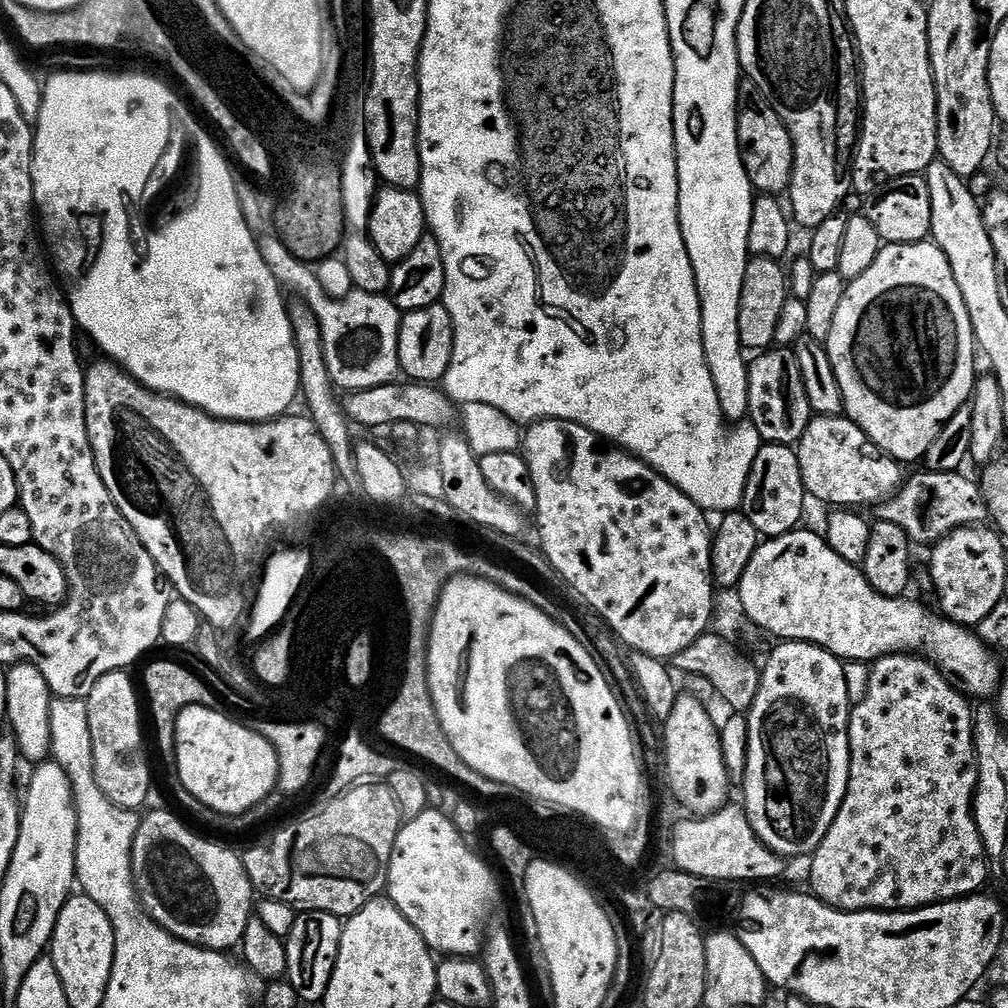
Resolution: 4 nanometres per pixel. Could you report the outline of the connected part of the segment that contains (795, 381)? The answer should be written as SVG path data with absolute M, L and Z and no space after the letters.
M779 346L761 351L757 356L760 357L748 365L747 419L758 430L761 441L795 446L814 415L798 358L791 347Z

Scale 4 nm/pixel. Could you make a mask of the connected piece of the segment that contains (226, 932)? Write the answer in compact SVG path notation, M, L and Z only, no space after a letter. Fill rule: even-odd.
M152 812L140 822L132 847L132 875L140 903L165 930L188 944L213 950L229 950L243 941L246 926L254 919L254 889L243 859L228 848L191 832L172 812Z

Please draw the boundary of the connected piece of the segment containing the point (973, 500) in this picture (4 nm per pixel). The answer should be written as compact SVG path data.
M921 470L903 481L902 487L887 502L879 505L879 519L889 520L902 530L906 530L909 540L917 545L935 545L956 528L972 526L977 523L976 511L981 511L982 504L977 493L968 485L964 474L954 472L929 472Z

